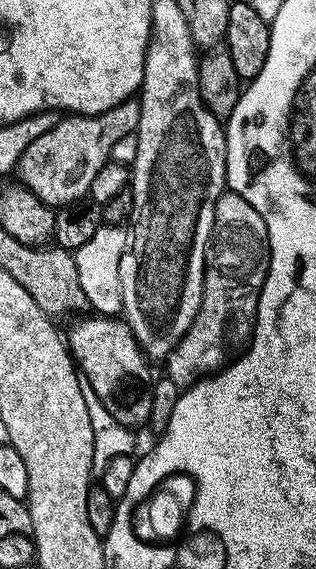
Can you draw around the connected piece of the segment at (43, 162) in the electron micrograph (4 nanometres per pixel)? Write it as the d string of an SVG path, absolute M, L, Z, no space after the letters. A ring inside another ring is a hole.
M136 98L97 116L69 115L56 123L50 134L42 134L42 138L26 150L20 159L19 183L53 210L87 201L92 195L94 178L98 178L98 173L110 162L112 148L118 146L122 138L135 136L139 130L140 102Z

